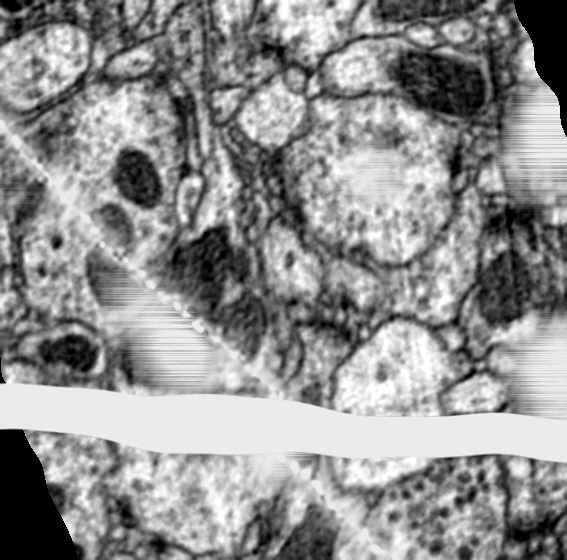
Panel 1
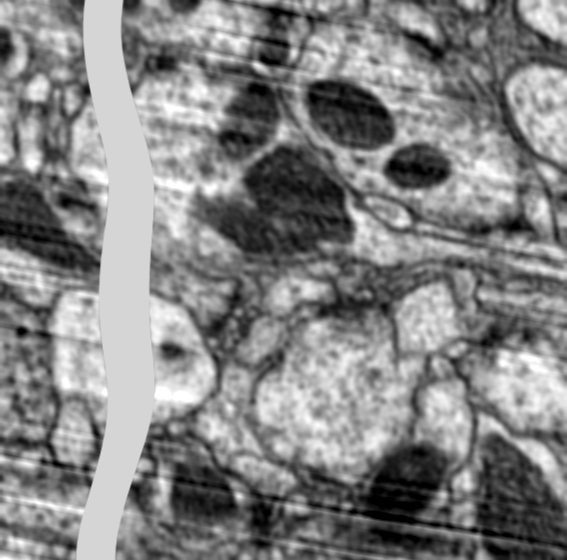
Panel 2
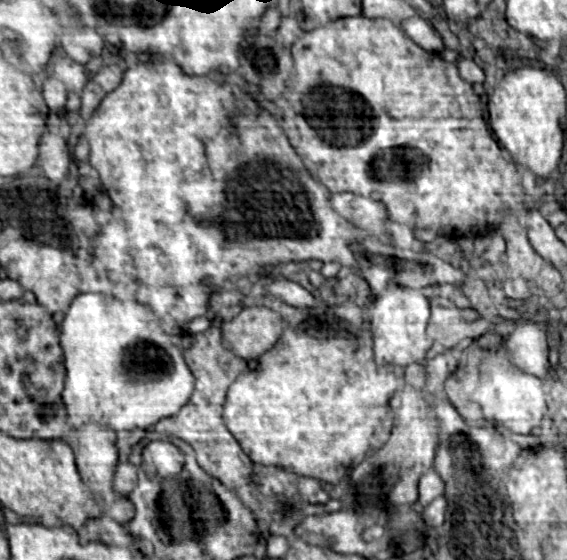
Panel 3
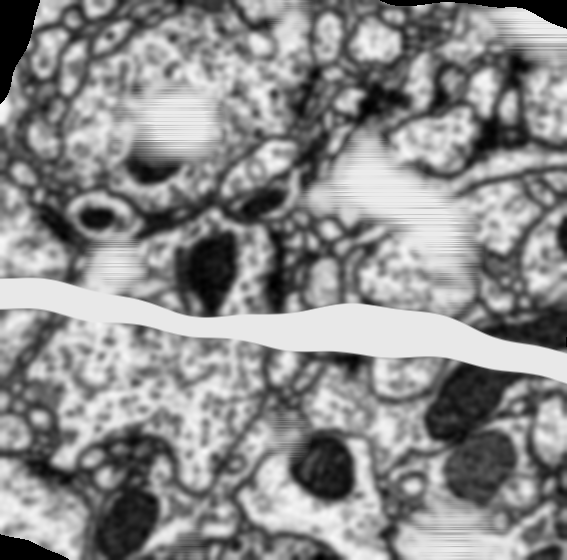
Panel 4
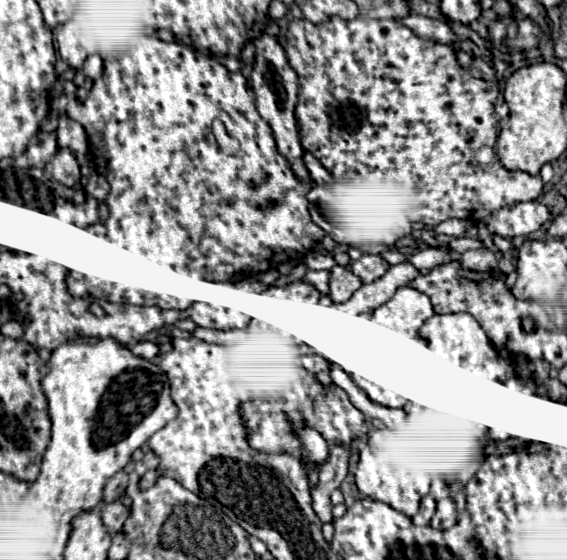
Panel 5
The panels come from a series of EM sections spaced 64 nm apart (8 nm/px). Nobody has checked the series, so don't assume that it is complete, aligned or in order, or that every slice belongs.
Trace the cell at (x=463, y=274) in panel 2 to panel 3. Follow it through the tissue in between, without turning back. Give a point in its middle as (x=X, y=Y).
(x=446, y=326)

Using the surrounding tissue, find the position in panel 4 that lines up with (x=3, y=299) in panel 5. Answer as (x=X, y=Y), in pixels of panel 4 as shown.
(x=185, y=553)

